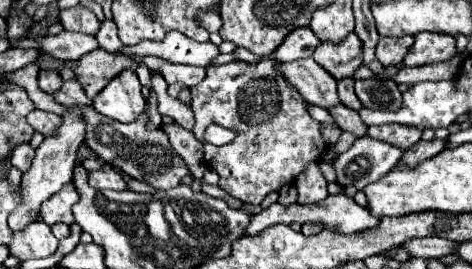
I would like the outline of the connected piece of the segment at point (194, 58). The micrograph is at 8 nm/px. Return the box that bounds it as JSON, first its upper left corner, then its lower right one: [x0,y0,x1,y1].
[133,31,219,67]

